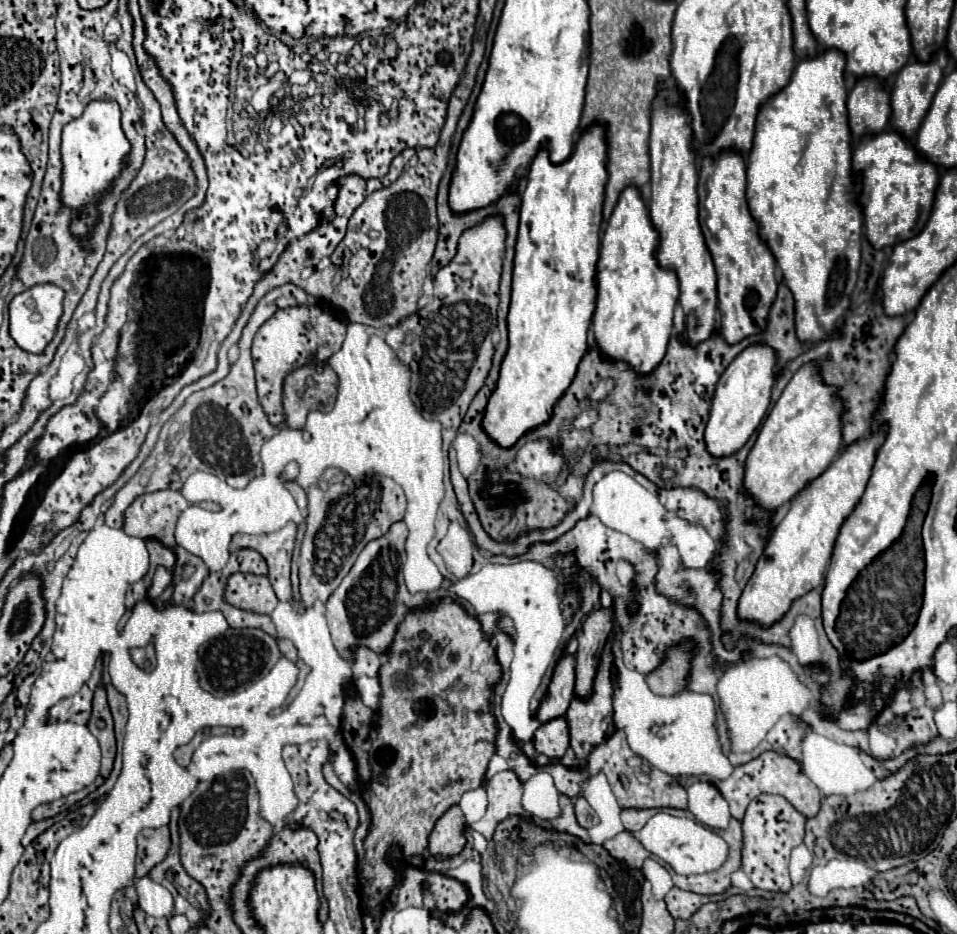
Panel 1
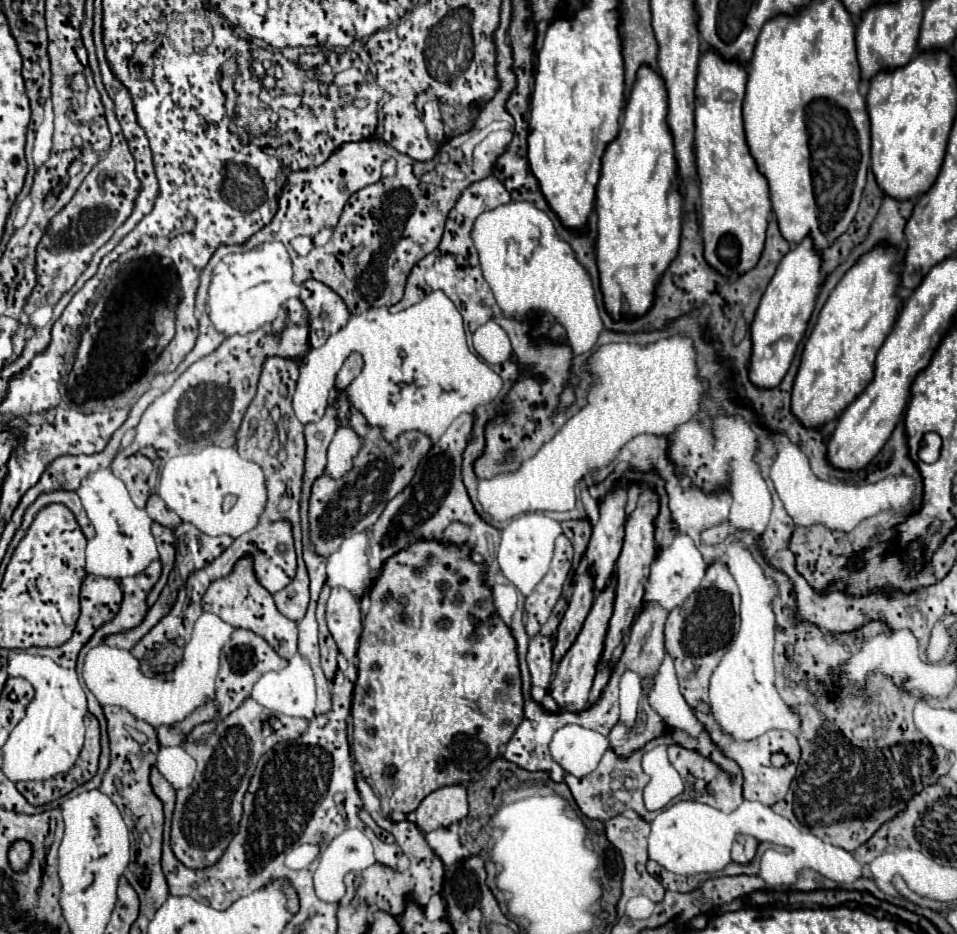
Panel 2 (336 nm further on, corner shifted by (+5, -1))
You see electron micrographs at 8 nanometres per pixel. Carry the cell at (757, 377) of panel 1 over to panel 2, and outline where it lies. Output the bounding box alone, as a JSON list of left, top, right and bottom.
[749,238,821,390]

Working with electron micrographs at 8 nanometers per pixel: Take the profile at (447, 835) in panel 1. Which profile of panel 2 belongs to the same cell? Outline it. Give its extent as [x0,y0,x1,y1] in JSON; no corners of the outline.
[415,786,467,832]

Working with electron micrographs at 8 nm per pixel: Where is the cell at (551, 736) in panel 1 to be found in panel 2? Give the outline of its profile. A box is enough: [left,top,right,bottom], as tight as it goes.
[549,576,615,712]

